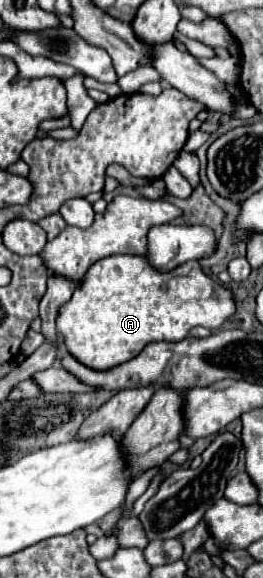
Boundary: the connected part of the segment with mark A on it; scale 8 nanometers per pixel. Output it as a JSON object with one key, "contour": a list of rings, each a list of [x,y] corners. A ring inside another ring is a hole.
{"contour":[[[108,256],[88,268],[72,298],[60,308],[56,328],[64,336],[66,350],[72,356],[88,368],[108,370],[138,356],[146,344],[160,340],[184,340],[194,326],[216,330],[234,314],[234,310],[232,292],[224,284],[206,276],[196,260],[190,260],[170,272],[158,272],[146,256]]]}

